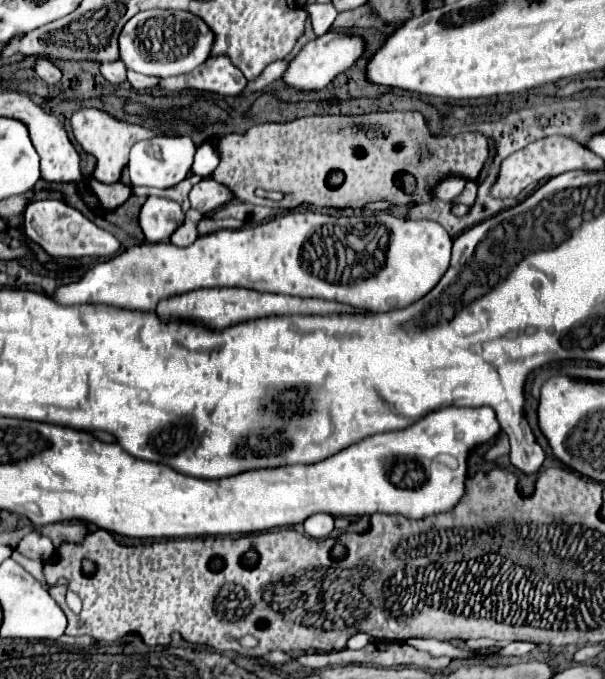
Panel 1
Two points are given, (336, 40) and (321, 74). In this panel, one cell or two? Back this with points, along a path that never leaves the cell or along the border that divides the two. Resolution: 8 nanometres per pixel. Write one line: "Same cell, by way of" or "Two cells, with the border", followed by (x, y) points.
Same cell, by way of (330, 57)

